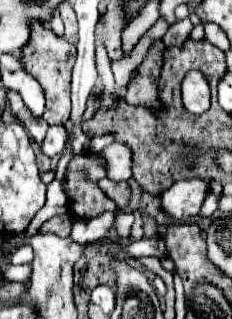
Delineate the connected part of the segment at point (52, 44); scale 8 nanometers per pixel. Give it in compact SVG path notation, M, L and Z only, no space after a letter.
M41 23L31 25L31 37L29 37L27 45L23 45L23 49L19 49L19 59L21 59L23 71L33 75L45 93L47 109L45 109L43 119L49 121L49 125L65 125L69 119L69 111L71 111L69 85L71 85L71 69L75 63L75 47L55 35L43 35L41 31L37 33L35 31L37 25L41 25Z

